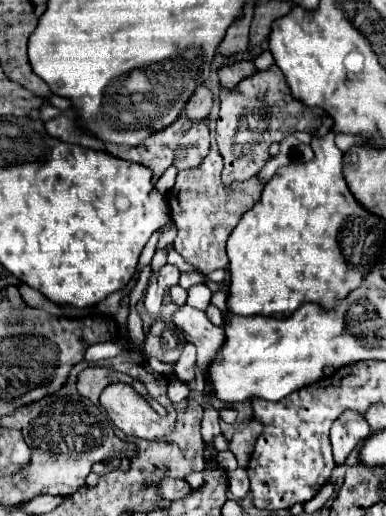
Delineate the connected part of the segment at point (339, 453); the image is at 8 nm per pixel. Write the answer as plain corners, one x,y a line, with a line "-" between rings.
356,410
342,412
342,416
336,418
336,422
332,424
332,430
330,430
330,442
334,448
336,464
342,464
346,460
346,456
360,442
366,440
368,434
370,434
370,428
360,412
356,412

